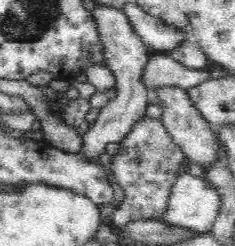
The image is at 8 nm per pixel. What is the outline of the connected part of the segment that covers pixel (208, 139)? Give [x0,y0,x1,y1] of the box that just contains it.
[150,85,218,167]

